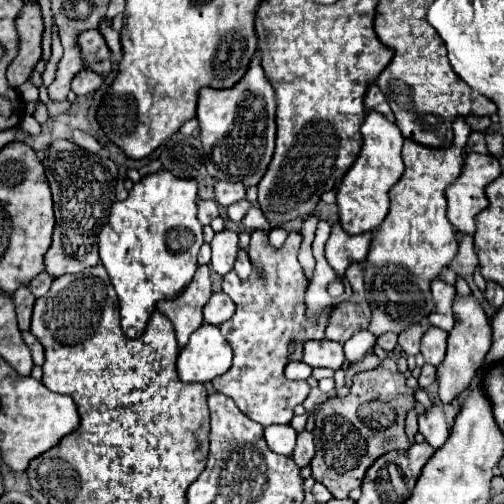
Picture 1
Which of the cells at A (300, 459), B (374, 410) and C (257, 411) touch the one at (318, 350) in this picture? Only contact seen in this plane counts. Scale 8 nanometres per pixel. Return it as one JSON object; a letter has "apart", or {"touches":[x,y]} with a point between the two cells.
{"A":"apart","B":"apart","C":{"touches":[306,341]}}

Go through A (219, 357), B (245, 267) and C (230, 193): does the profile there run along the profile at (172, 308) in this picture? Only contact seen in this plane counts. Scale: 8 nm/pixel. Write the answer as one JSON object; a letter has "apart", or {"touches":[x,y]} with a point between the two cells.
{"A":{"touches":[189,336]},"B":"apart","C":"apart"}

